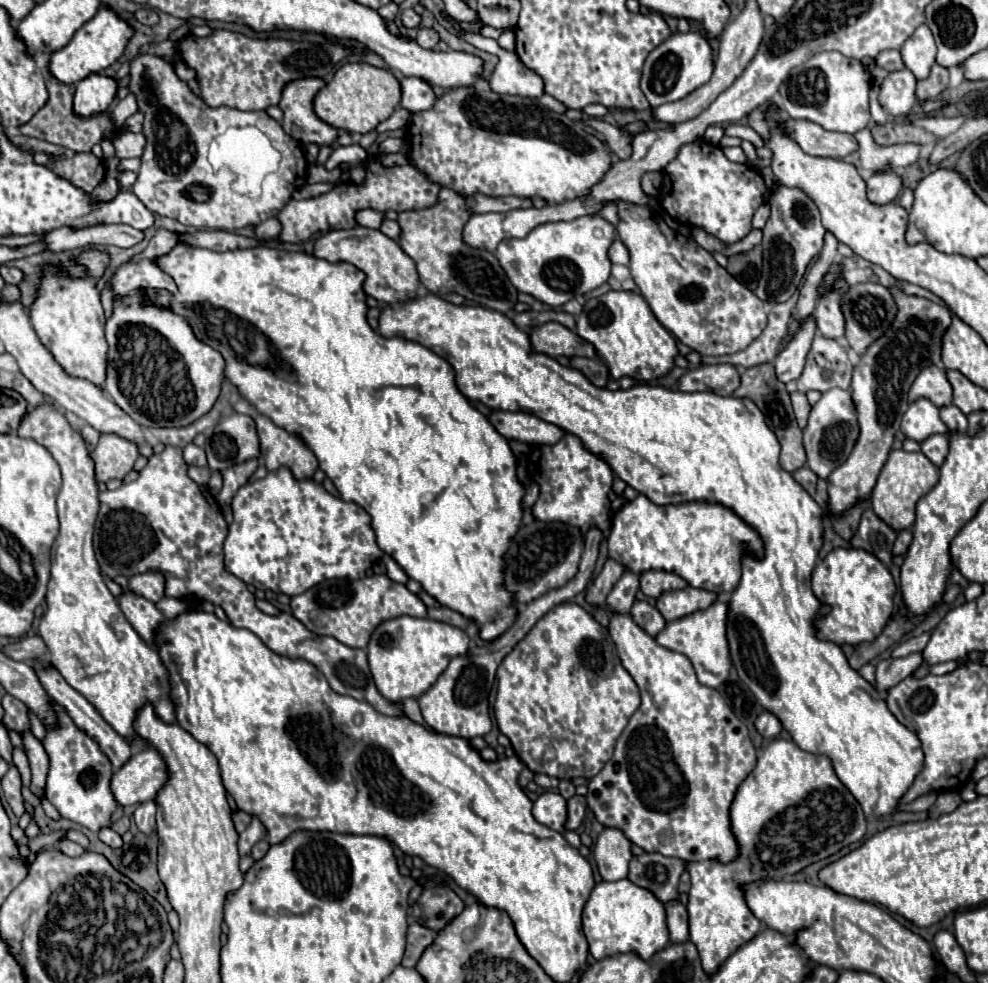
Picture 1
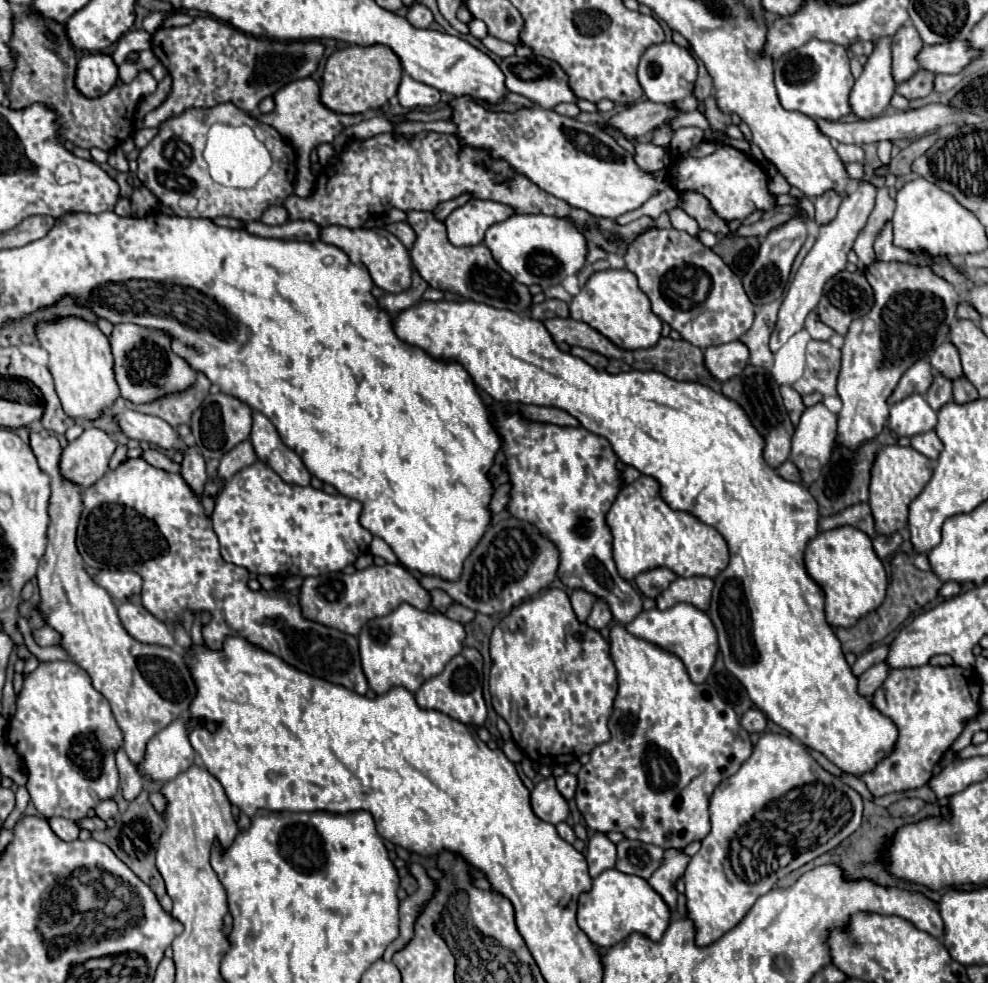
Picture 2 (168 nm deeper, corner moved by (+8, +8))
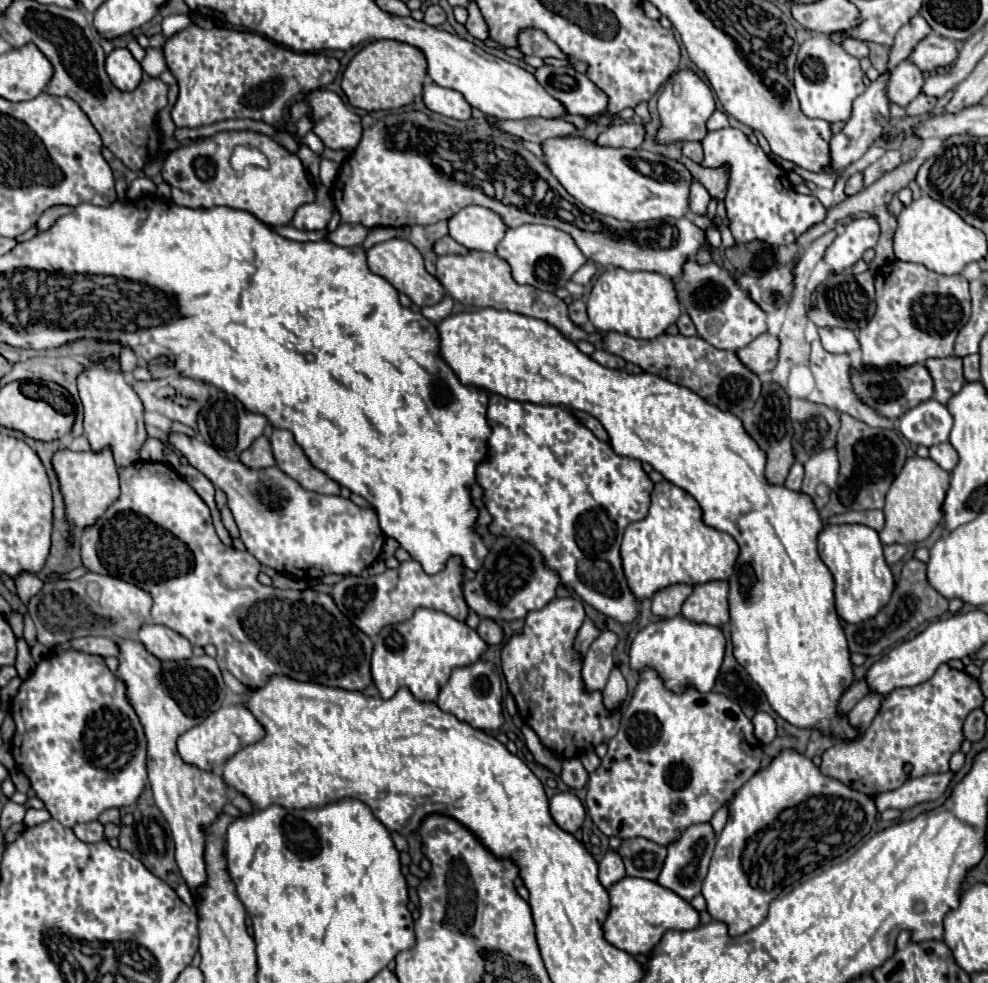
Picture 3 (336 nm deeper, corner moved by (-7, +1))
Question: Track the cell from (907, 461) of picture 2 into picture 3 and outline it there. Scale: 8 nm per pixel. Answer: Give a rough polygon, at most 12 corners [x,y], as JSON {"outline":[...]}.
{"outline":[[908,459],[886,495],[884,545],[924,541],[950,473]]}

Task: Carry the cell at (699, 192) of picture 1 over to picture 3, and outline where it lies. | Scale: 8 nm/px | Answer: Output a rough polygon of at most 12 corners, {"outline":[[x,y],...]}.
{"outline":[[740,129],[702,141],[730,165],[726,211],[738,245],[792,245],[826,217]]}

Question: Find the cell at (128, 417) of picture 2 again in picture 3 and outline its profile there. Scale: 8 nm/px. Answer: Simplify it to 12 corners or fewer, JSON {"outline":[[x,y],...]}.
{"outline":[[170,433],[226,493],[240,539],[294,579],[358,575],[372,509]]}

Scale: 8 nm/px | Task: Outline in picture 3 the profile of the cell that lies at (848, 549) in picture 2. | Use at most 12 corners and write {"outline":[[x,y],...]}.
{"outline":[[824,525],[820,557],[846,623],[872,619],[894,579],[864,525]]}

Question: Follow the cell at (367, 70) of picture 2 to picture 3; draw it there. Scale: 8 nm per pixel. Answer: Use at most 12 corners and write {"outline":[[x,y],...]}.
{"outline":[[368,43],[342,75],[352,107],[398,109],[422,93],[426,57]]}

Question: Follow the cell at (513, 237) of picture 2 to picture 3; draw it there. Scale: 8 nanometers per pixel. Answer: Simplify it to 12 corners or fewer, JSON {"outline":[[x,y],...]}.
{"outline":[[548,225],[508,229],[496,255],[518,283],[566,287],[586,263]]}

